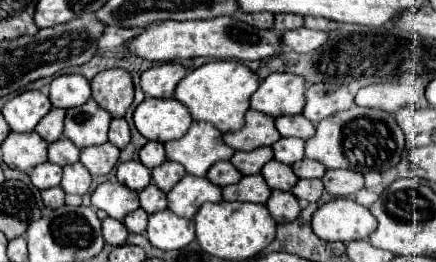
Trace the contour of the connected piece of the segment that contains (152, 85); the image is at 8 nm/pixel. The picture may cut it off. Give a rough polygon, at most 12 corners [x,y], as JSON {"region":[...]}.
{"region":[[166,62],[142,72],[150,98],[172,98],[186,76],[182,64]]}

